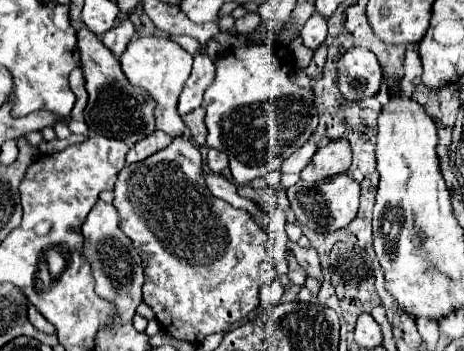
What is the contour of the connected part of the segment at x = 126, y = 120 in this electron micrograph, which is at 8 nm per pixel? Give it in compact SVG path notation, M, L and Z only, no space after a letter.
M70 21L70 23L76 29L76 41L78 41L76 47L80 51L80 61L82 61L82 71L88 91L88 105L84 109L86 125L90 127L90 131L98 135L126 141L130 147L136 145L136 141L156 131L156 121L154 121L156 101L148 93L144 93L144 89L126 81L118 59L110 53L110 49L104 47L104 43L94 33L84 29L80 21Z

